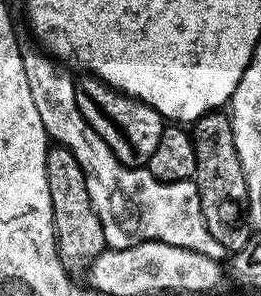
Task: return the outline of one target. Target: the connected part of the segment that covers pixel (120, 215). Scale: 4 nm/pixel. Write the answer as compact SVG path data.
M27 49L23 53L25 77L29 77L29 93L33 93L33 102L37 105L41 125L45 125L47 130L48 140L69 149L69 153L73 153L73 157L77 157L77 165L81 165L81 173L85 173L85 189L89 189L89 201L93 201L93 209L101 221L101 229L105 233L107 247L116 251L117 249L129 249L133 245L145 241L161 241L165 245L177 245L181 249L196 251L216 261L226 260L229 255L228 251L223 248L221 241L217 241L217 237L213 237L213 233L209 233L209 229L205 225L205 217L201 213L198 185L190 179L166 183L153 177L153 173L149 173L146 167L126 167L115 156L113 149L109 149L109 145L105 145L105 141L101 141L101 137L91 128L89 121L85 121L81 109L77 109L75 79L67 72L70 70L62 62L56 61L42 50L34 50Z

